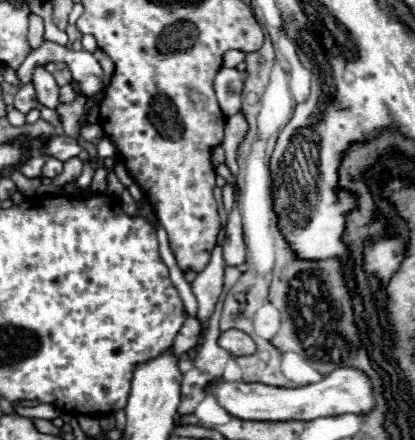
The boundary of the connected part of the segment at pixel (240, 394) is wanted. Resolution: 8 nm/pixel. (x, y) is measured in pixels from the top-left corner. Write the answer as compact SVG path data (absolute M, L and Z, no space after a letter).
M337 368L327 374L321 382L301 388L279 388L269 384L247 384L247 382L225 382L219 380L209 386L209 392L217 402L235 418L241 420L313 420L321 416L337 414L365 414L375 406L369 378L357 368Z

